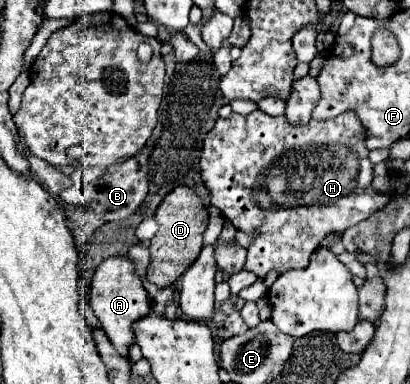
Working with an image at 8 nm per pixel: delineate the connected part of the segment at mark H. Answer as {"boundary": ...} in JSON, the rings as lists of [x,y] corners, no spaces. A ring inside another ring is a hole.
{"boundary":[[[261,110],[247,116],[233,112],[229,118],[215,122],[203,142],[201,178],[211,190],[213,206],[251,238],[245,270],[255,272],[259,278],[265,278],[271,270],[279,274],[291,268],[301,270],[327,234],[343,232],[379,210],[379,192],[371,186],[371,162],[367,156],[355,160],[355,150],[365,150],[365,126],[357,120],[355,112],[343,112],[323,122],[311,120],[303,126],[293,126],[285,116],[273,118]]]}

